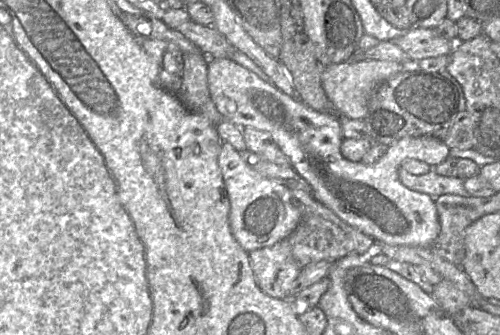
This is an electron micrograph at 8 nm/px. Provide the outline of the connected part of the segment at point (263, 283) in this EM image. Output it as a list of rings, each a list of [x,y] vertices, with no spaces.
[[[287,239],[248,252],[258,287],[268,296],[291,299],[291,289],[301,267],[292,256]]]

